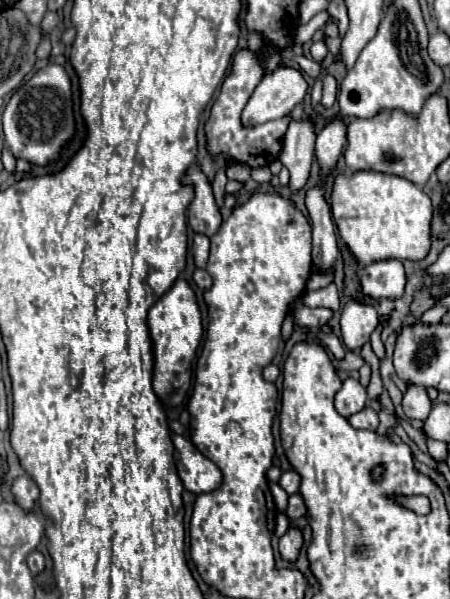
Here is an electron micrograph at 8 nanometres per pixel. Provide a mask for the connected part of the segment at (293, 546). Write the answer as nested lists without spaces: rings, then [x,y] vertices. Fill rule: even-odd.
[[[290,529],[288,535],[280,537],[280,541],[278,541],[280,555],[290,563],[294,563],[298,559],[300,547],[302,547],[302,533],[298,529]]]

